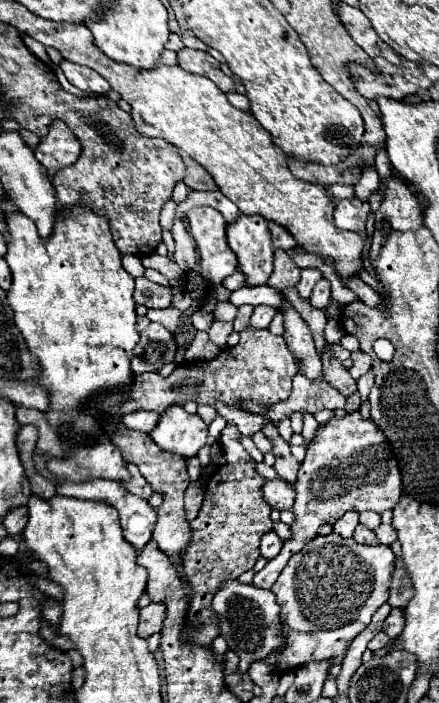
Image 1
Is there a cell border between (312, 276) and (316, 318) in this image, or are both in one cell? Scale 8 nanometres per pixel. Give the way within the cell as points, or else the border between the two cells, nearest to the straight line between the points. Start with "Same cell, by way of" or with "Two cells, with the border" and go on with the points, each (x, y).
Two cells, with the border (296, 287), (297, 291), (299, 292), (299, 295), (303, 299), (310, 300)

